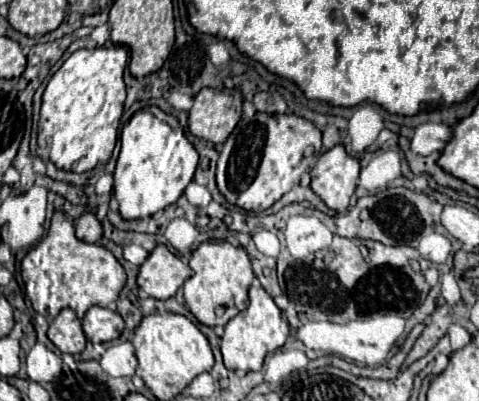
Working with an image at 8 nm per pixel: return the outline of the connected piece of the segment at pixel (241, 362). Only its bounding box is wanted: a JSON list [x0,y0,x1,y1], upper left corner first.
[220,282,288,370]

